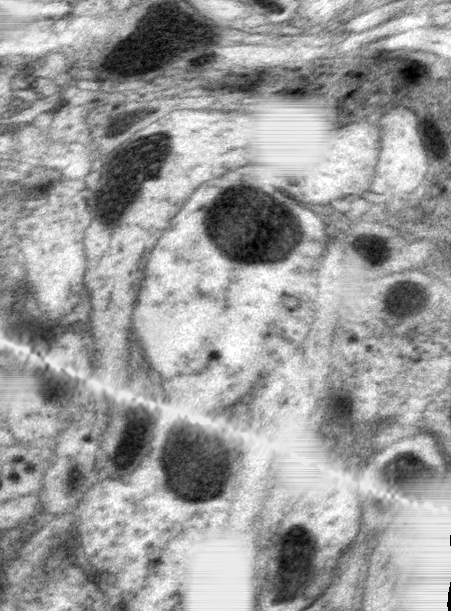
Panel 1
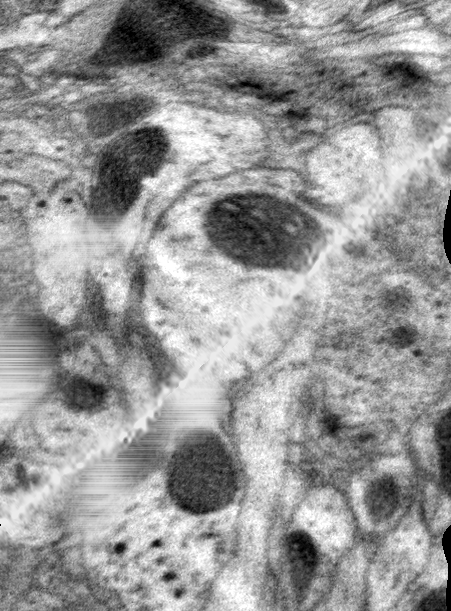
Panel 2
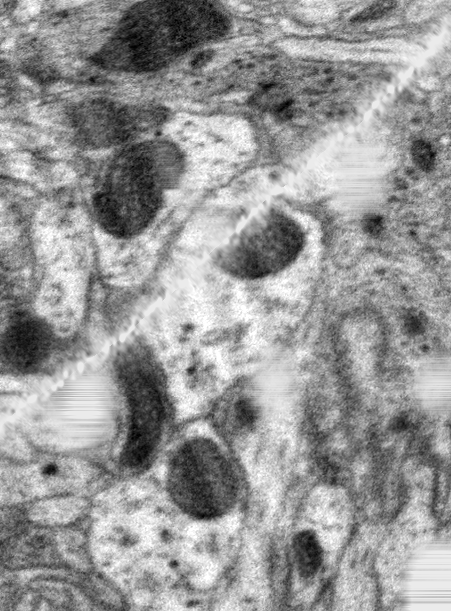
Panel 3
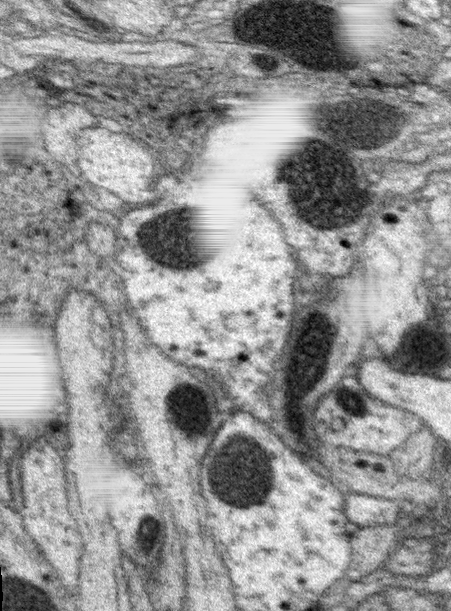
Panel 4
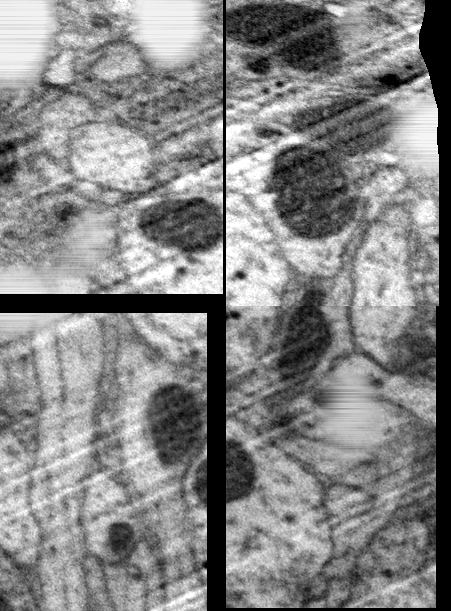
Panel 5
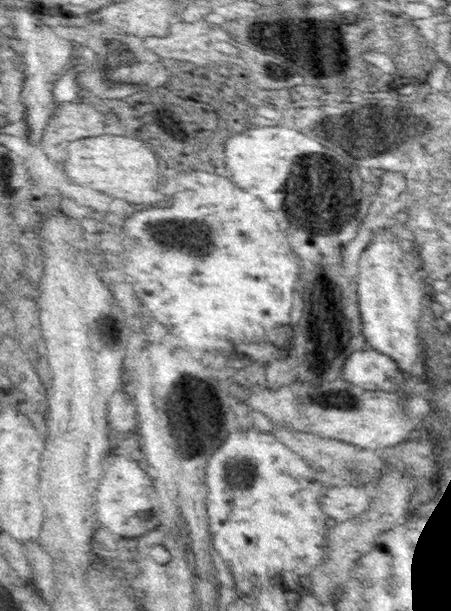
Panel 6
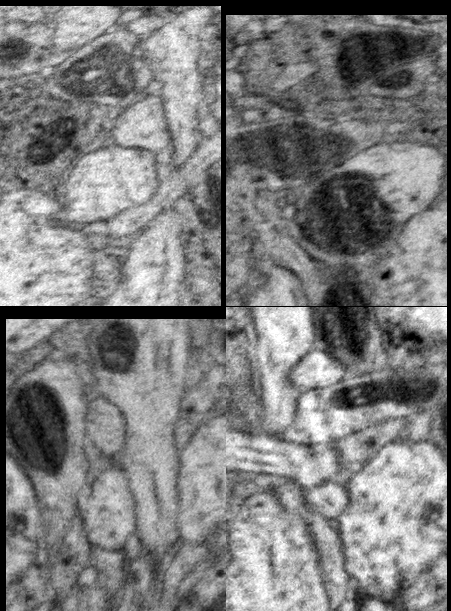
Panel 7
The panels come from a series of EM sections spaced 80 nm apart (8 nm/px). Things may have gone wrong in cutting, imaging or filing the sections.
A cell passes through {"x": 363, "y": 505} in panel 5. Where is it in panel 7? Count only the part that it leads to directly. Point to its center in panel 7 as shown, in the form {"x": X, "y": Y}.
{"x": 329, "y": 500}

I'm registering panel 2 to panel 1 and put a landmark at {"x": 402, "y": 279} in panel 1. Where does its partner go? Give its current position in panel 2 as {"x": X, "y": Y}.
{"x": 392, "y": 279}

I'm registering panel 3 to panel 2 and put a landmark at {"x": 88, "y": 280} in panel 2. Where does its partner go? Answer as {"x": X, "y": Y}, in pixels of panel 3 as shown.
{"x": 89, "y": 284}

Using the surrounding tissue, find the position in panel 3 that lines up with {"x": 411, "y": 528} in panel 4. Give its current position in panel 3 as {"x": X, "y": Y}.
{"x": 31, "y": 523}

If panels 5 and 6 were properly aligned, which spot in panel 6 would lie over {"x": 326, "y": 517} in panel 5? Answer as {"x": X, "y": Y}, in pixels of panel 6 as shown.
{"x": 330, "y": 519}

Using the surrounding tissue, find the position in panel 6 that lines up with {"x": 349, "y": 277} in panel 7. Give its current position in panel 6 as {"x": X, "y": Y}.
{"x": 315, "y": 258}

